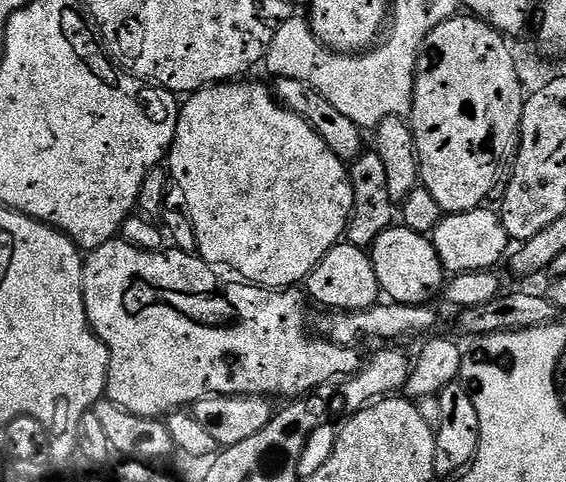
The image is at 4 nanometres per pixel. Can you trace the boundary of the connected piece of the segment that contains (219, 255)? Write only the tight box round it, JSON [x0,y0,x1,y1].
[166,78,354,290]

